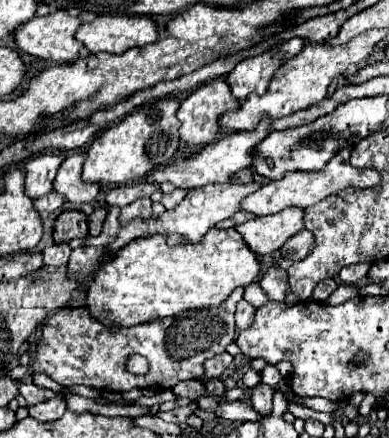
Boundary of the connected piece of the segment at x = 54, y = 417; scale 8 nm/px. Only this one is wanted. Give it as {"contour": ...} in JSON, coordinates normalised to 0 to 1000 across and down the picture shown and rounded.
{"contour":[[[139,906],[129,916],[77,925],[72,938],[77,938],[77,952],[87,952],[98,961],[149,961],[170,943],[170,920],[159,906]]]}

